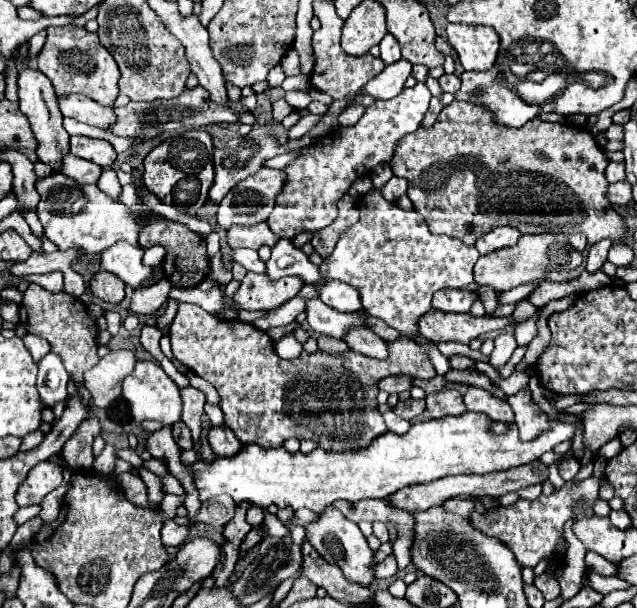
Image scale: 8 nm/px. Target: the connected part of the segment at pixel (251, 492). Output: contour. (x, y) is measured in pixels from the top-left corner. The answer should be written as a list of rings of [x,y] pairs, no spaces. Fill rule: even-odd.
[[[479,412],[423,420],[413,424],[413,428],[401,436],[385,432],[367,448],[347,454],[323,448],[315,448],[311,454],[291,454],[283,446],[265,450],[255,444],[245,444],[235,456],[215,456],[213,462],[195,460],[191,470],[201,502],[211,496],[229,494],[235,502],[249,502],[259,508],[275,504],[277,508],[289,506],[293,510],[309,508],[319,514],[335,500],[359,502],[365,498],[385,498],[395,494],[399,488],[427,484],[443,476],[455,476],[461,472],[487,474],[523,466],[537,460],[543,452],[553,450],[563,440],[573,438],[577,430],[577,424],[551,420],[549,432],[541,434],[533,442],[521,442],[515,424],[511,424],[505,434],[493,434],[489,426],[491,420]]]

